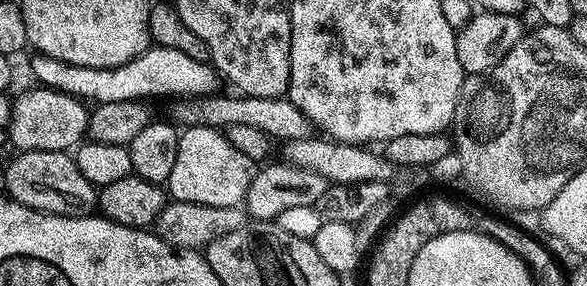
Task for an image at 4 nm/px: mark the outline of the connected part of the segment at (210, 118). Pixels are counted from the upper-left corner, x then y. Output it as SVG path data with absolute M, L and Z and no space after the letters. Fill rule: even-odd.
M207 94L192 102L183 102L175 112L174 119L180 125L192 128L218 128L225 130L229 126L254 126L256 130L265 130L272 141L290 142L292 140L309 140L313 136L313 125L304 112L297 110L286 96L277 98L253 98L242 94L217 96ZM193 103L193 104L189 104Z

